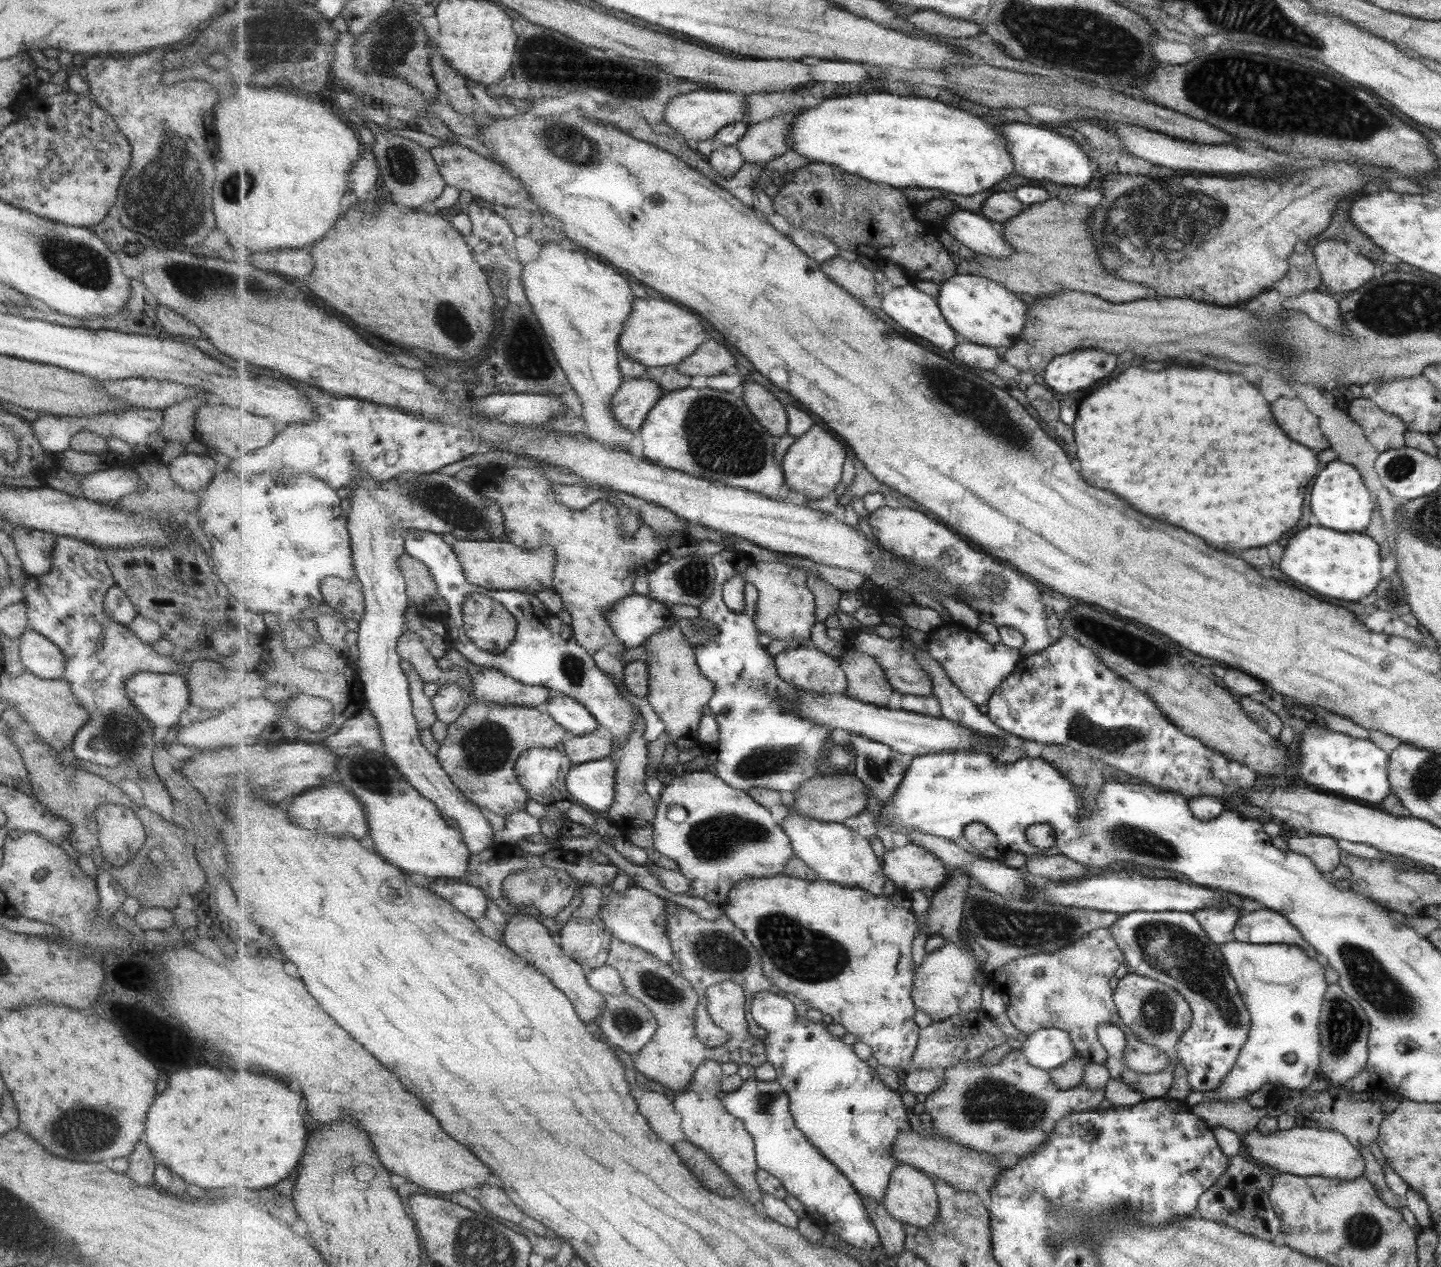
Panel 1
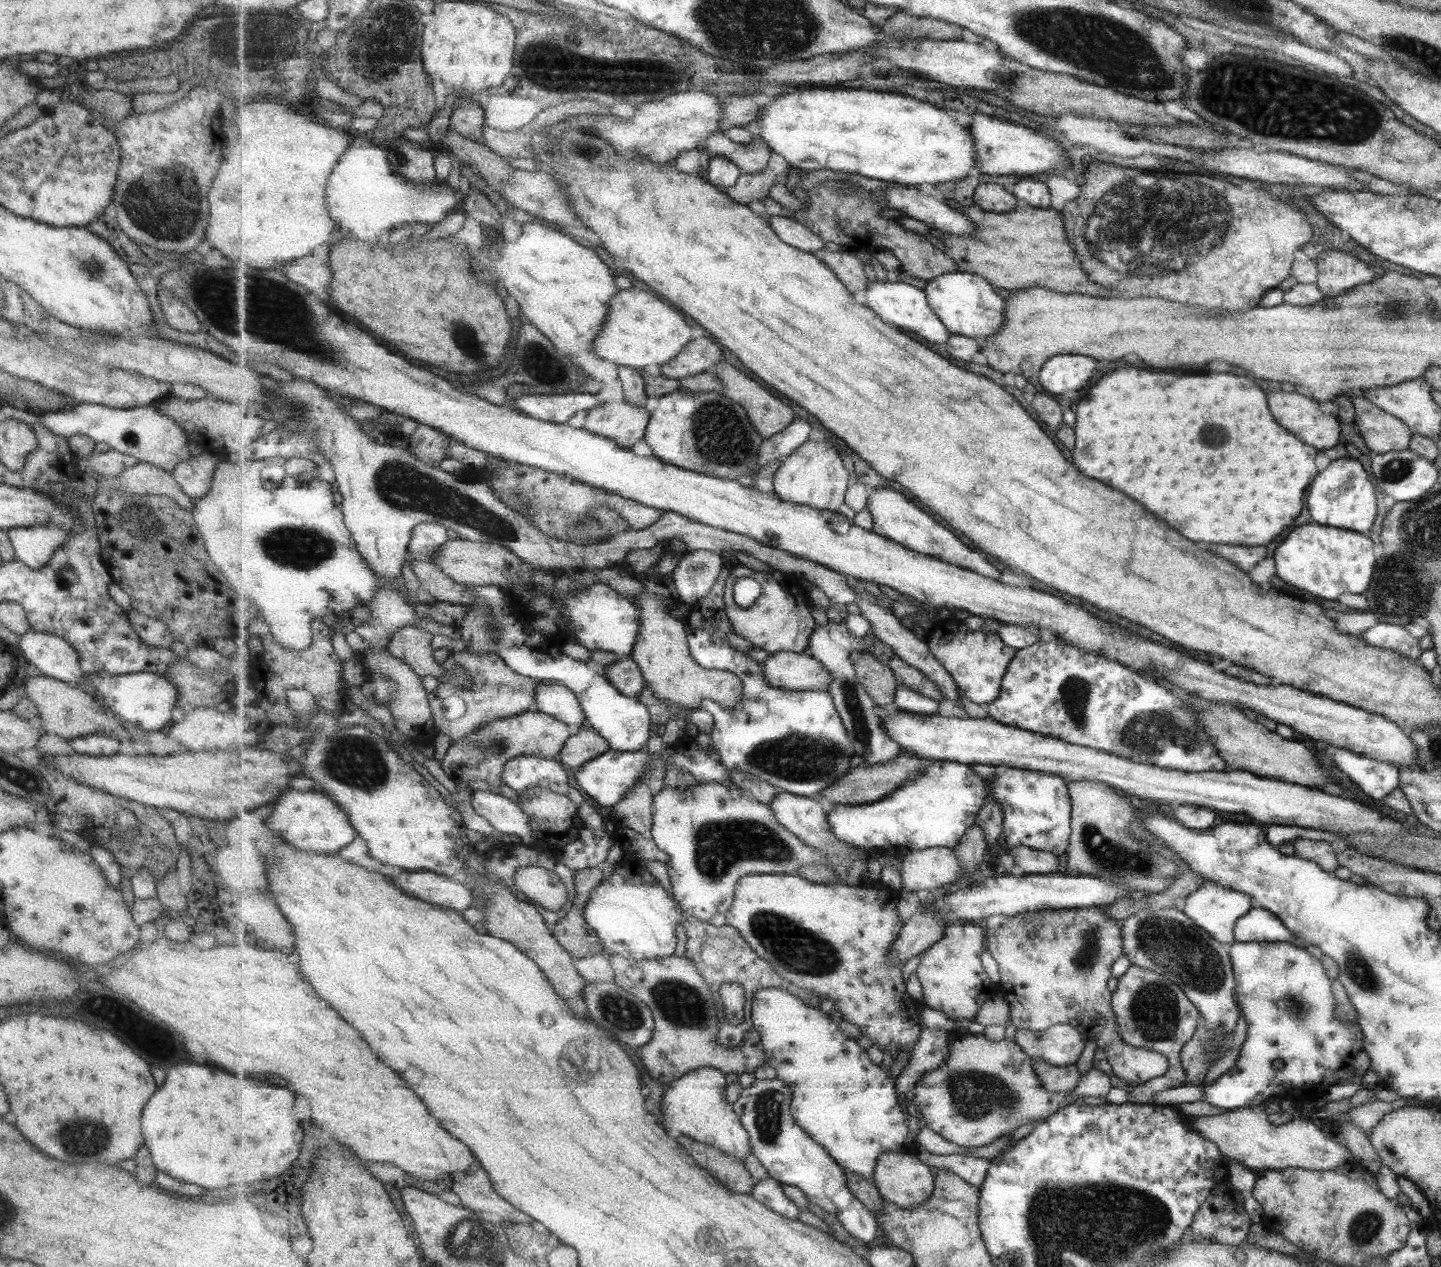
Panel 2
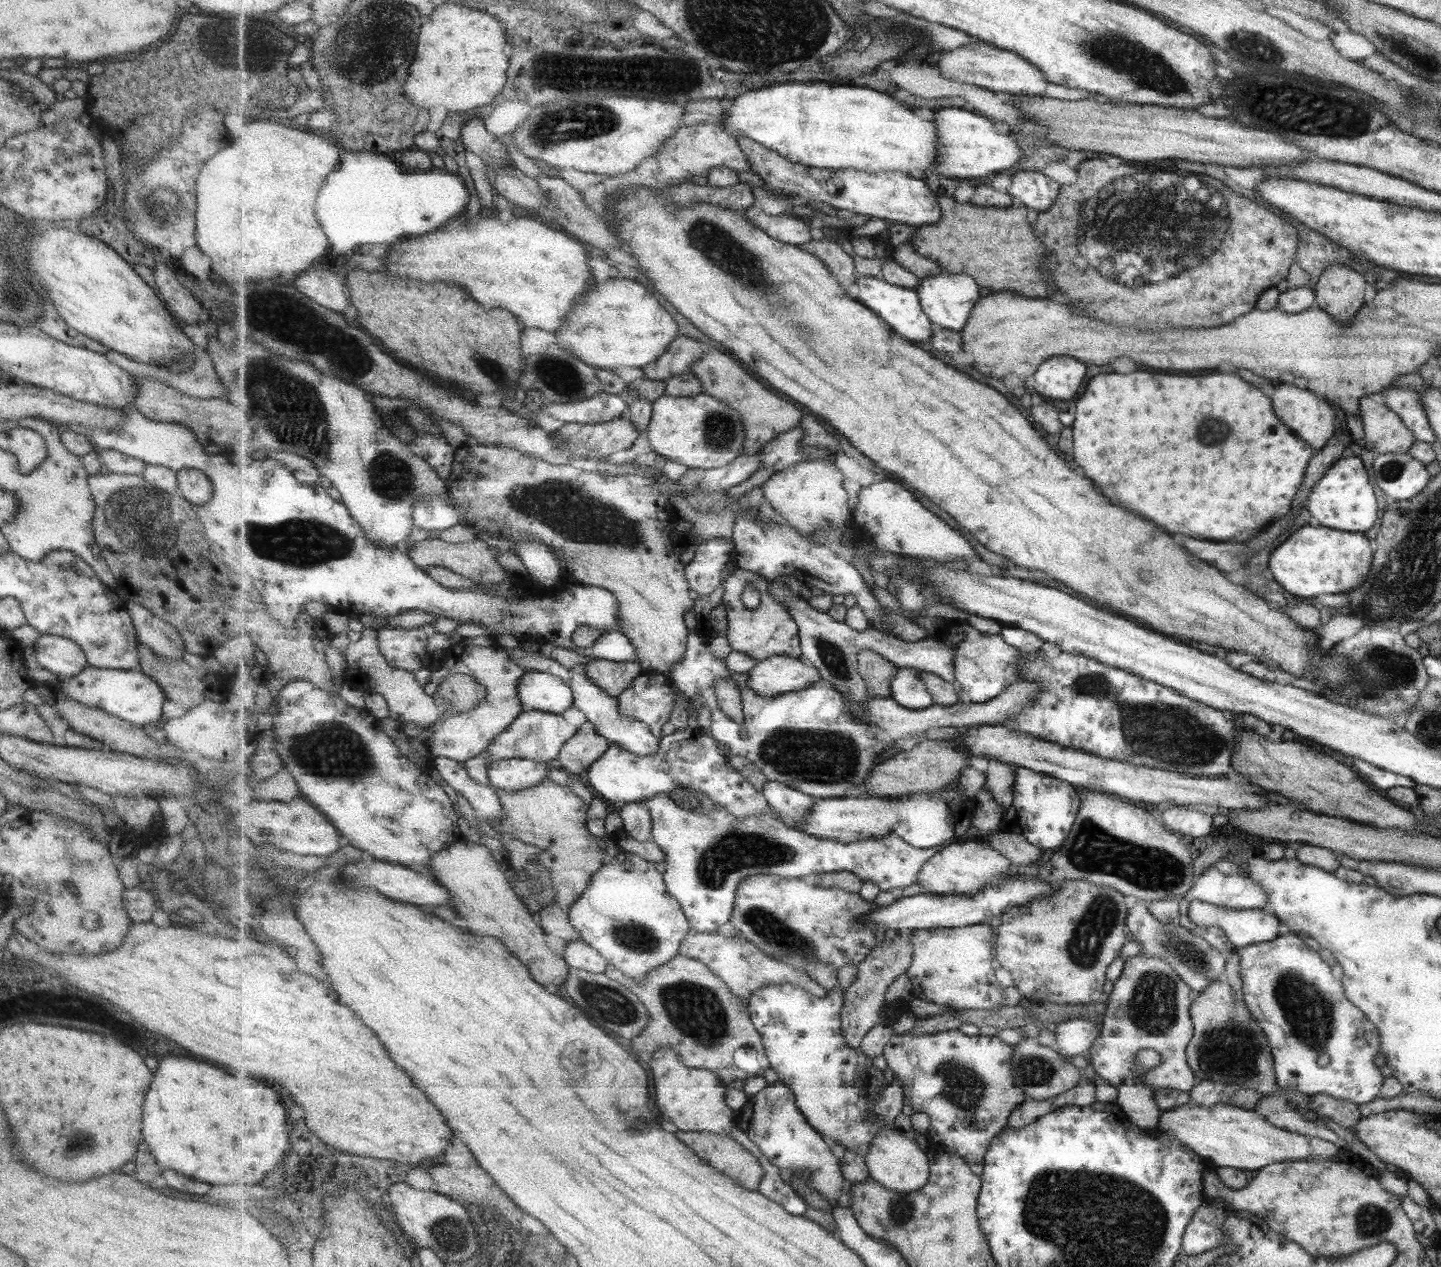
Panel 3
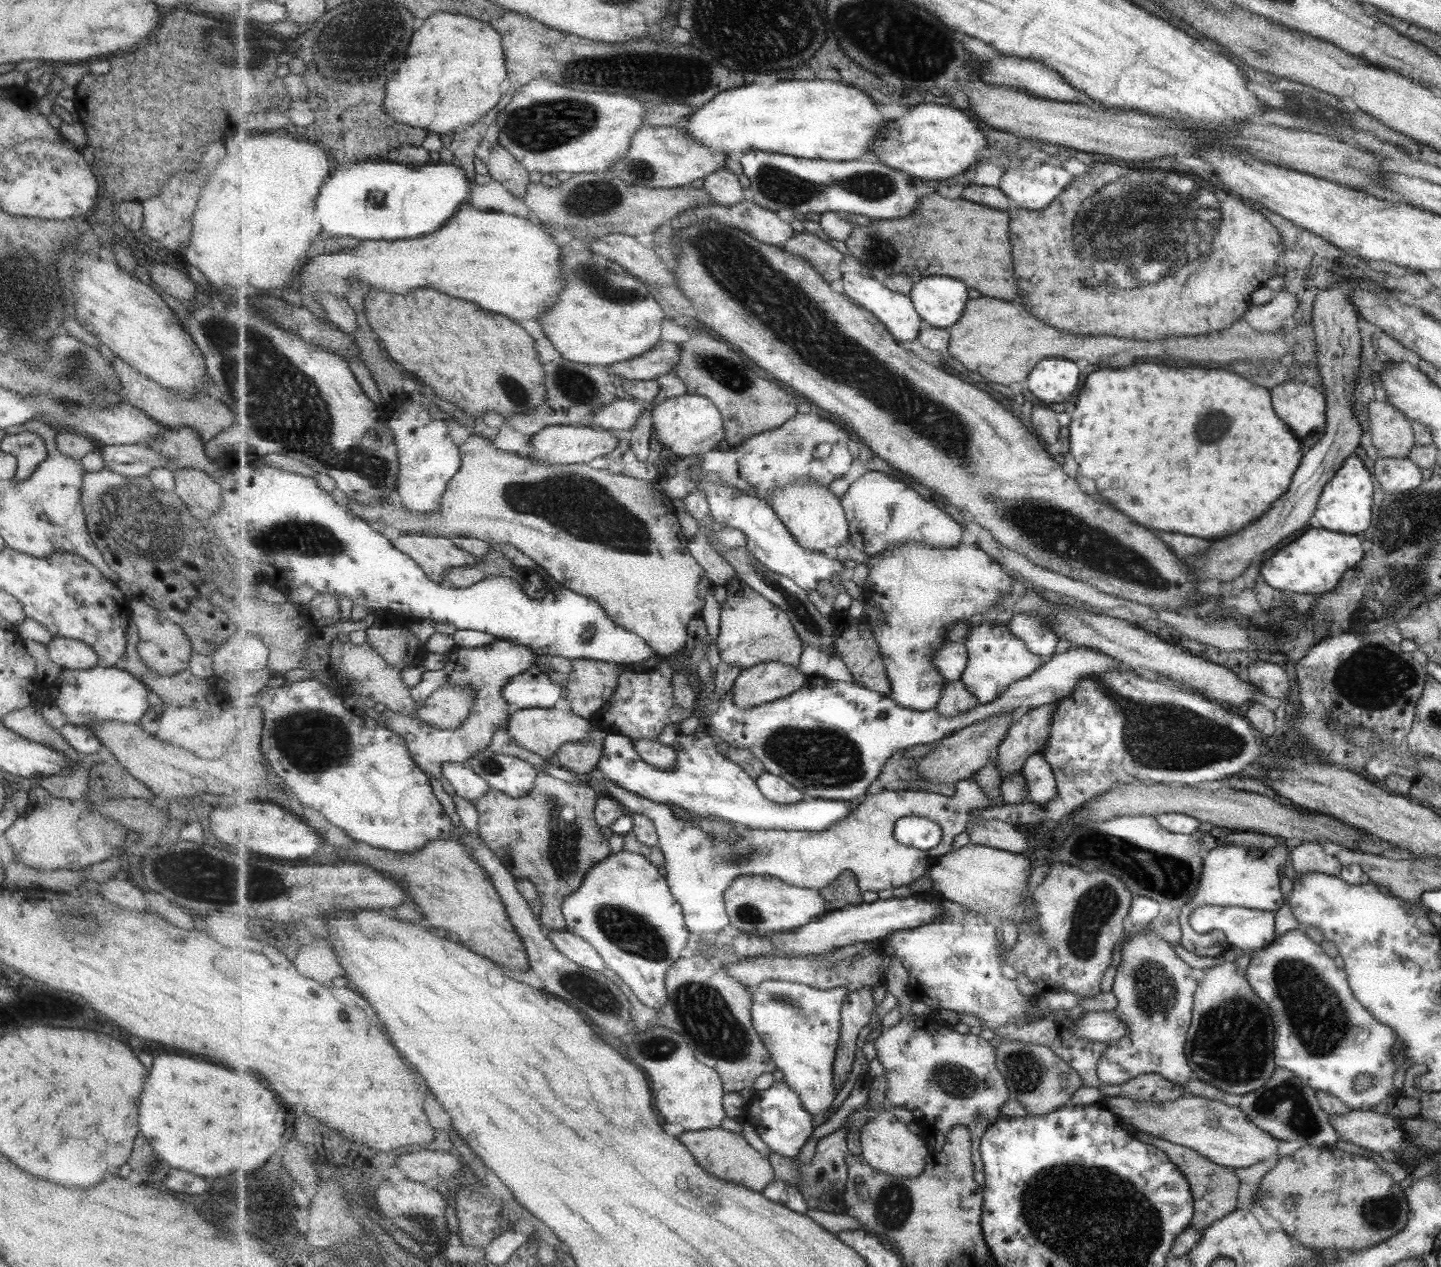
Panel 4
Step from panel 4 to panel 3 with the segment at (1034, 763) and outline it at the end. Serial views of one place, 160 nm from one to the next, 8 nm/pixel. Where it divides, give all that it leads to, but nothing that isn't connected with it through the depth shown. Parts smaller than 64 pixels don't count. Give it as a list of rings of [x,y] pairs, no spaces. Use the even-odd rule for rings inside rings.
[[[1018,767],[1016,775],[1012,816],[1021,827],[1021,834],[1042,851],[1047,848],[1059,849],[1060,844],[1067,838],[1069,828],[1072,828],[1071,824],[1074,823],[1075,814],[1080,807],[1080,798],[1073,790],[1074,786],[1030,768]]]

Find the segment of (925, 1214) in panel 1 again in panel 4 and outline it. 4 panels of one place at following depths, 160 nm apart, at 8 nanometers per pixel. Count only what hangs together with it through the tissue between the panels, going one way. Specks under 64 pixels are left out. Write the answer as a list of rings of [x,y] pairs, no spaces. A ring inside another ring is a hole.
[[[886,1075],[877,1077],[870,1081],[871,1091],[868,1102],[874,1106],[872,1111],[874,1117],[869,1119],[861,1128],[862,1149],[865,1162],[873,1168],[883,1172],[899,1175],[902,1177],[916,1177],[924,1171],[925,1156],[932,1154],[929,1144],[921,1134],[913,1134],[909,1126],[904,1124],[889,1110],[885,1110],[884,1103],[887,1102],[888,1080]]]

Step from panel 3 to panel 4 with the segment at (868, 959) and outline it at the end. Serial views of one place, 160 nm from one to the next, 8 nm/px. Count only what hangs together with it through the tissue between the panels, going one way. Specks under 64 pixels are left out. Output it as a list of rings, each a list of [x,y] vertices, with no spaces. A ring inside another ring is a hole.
[[[863,988],[849,994],[842,1011],[842,1035],[840,1047],[836,1054],[835,1079],[836,1088],[843,1088],[853,1070],[857,1040],[863,1026],[870,1024],[875,1010],[875,988]]]

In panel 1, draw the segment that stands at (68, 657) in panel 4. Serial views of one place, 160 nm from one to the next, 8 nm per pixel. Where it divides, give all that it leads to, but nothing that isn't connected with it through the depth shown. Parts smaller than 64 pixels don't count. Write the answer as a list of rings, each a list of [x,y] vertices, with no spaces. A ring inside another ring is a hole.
[[[29,628],[19,640],[19,657],[25,671],[45,680],[62,678],[65,660],[53,642]]]

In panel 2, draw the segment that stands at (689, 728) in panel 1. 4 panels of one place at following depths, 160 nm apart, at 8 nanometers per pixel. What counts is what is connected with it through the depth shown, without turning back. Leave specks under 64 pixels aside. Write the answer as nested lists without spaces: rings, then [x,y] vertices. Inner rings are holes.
[[[647,569],[636,576],[644,584],[643,593],[625,594],[640,608],[642,622],[630,657],[640,665],[646,684],[653,687],[657,698],[667,701],[673,708],[697,709],[710,701],[730,704],[730,708],[735,710],[738,704],[741,705],[744,682],[734,672],[707,670],[693,659],[684,620],[666,607],[669,606],[667,602],[672,602],[675,607],[680,603],[673,586],[668,582],[671,576],[671,572],[661,576]]]

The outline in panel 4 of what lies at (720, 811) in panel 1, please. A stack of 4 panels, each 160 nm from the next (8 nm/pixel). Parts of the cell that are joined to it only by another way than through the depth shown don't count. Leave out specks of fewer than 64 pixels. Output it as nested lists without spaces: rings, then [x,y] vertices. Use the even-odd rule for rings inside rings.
[[[605,776],[602,782],[609,790],[609,796],[629,811],[648,816],[656,824],[660,836],[658,847],[666,856],[664,873],[673,897],[680,901],[684,909],[691,934],[706,938],[717,935],[730,925],[725,892],[741,876],[769,874],[785,880],[789,885],[820,892],[832,886],[846,871],[852,871],[858,878],[861,892],[877,893],[909,886],[926,876],[941,856],[953,852],[955,836],[966,831],[967,818],[972,810],[994,806],[984,788],[971,777],[956,784],[956,792],[952,796],[912,789],[869,794],[846,819],[821,832],[739,828],[739,832],[747,834],[743,834],[737,844],[715,844],[697,825],[675,818],[671,805],[653,802]],[[913,815],[924,816],[941,825],[944,837],[939,846],[927,851],[895,840],[895,822],[903,816]]]

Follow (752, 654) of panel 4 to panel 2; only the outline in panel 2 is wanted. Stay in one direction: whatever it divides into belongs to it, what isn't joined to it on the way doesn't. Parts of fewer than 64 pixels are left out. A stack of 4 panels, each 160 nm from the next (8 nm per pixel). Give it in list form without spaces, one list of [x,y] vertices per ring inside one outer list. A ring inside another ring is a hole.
[[[741,564],[741,568],[733,570],[733,574],[727,580],[725,604],[727,614],[731,616],[732,630],[749,640],[753,648],[761,648],[771,655],[777,652],[804,653],[817,626],[815,618],[811,616],[812,606],[809,600],[805,596],[801,598],[799,584],[795,584],[787,572],[779,569],[759,572],[751,569],[751,566],[745,568],[745,565]],[[740,582],[753,582],[763,587],[762,595],[748,609],[743,609],[734,600],[734,588]]]

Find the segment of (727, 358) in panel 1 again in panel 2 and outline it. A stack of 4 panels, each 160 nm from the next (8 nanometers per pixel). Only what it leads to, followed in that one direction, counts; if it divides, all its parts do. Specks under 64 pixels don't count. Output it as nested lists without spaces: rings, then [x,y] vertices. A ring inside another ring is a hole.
[[[697,337],[676,359],[661,365],[661,373],[671,379],[685,379],[712,371],[723,360],[719,346],[709,338]]]

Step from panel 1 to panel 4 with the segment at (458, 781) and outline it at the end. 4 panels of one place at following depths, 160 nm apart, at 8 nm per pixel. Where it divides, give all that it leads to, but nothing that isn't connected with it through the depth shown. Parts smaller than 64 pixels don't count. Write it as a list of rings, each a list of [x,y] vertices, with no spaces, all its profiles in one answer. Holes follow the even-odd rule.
[[[554,707],[514,709],[507,730],[521,747],[547,758],[557,754],[564,744],[592,738],[593,724],[590,719]]]

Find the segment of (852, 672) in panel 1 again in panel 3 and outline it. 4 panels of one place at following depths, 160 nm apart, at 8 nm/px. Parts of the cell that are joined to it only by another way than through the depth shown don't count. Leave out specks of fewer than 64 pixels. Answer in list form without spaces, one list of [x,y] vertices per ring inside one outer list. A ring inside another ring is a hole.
[[[864,650],[859,656],[858,668],[868,684],[871,696],[881,698],[892,696],[892,682],[898,671],[895,663],[873,650]]]

